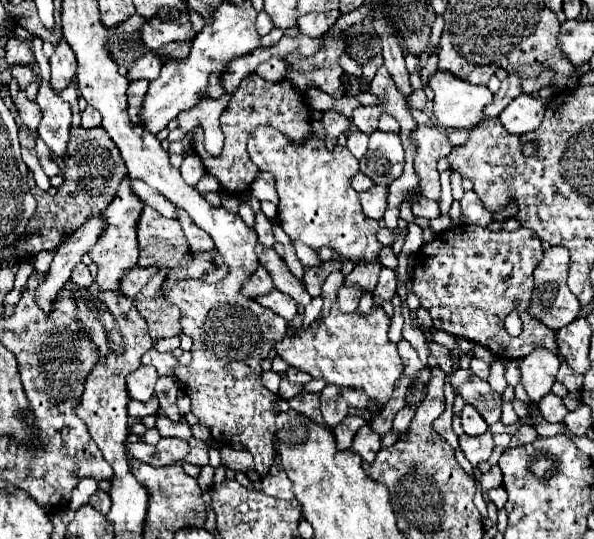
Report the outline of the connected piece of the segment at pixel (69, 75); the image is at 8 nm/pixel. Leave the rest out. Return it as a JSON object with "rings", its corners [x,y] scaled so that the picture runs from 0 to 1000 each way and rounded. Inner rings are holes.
{"rings":[[[101,74],[94,82],[91,100],[84,104],[84,122],[88,122],[84,156],[94,171],[125,152],[125,145],[128,145],[128,108],[125,108],[121,89],[114,82],[108,82],[108,74]]]}

